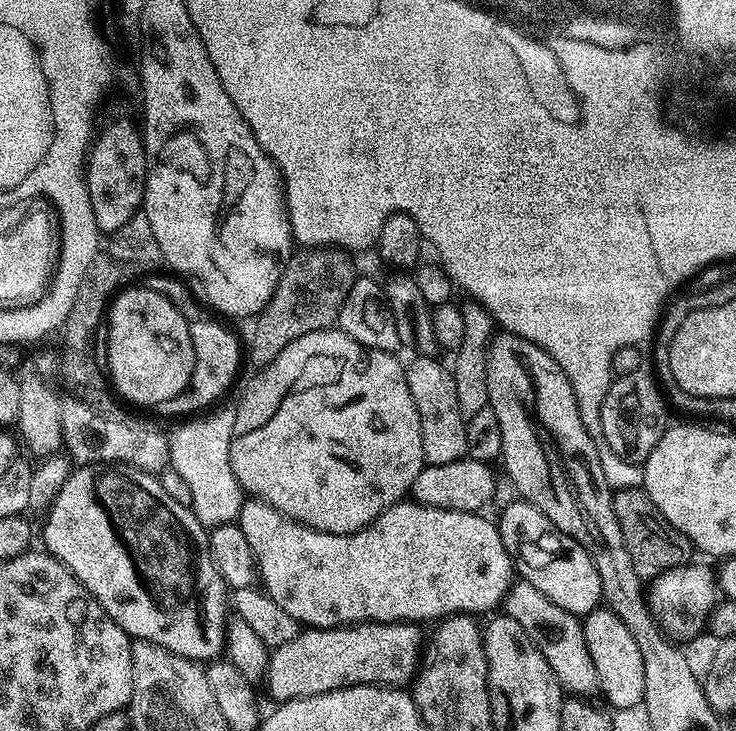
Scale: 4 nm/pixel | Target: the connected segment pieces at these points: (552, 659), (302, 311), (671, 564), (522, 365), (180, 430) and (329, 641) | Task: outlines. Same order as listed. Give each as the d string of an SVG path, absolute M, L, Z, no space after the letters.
M517 579L508 588L502 601L503 615L514 618L522 630L535 642L536 648L556 675L556 681L565 693L581 698L591 697L600 687L598 670L594 670L594 662L590 662L590 654L586 650L584 625L581 617L562 610L555 602L550 602L542 590L530 586L530 582Z
M306 248L293 251L288 263L280 271L280 281L276 293L266 302L266 306L256 316L246 316L239 321L238 335L242 341L246 360L264 368L294 338L311 332L327 332L340 319L342 302L354 286L358 272L352 265L353 257L338 248Z
M643 487L617 488L612 494L612 505L614 506L614 518L618 518L618 527L622 529L622 542L626 542L626 550L630 550L630 558L635 560L641 569L656 568L682 568L693 559L694 549L690 538L682 534L654 506Z
M497 331L492 337L492 342L488 346L488 365L486 366L486 386L488 387L488 407L494 410L494 414L498 418L498 427L502 430L502 440L538 440L536 442L536 456L538 458L546 458L546 476L548 472L552 474L552 464L554 468L562 468L562 484L566 485L566 492L578 490L580 492L588 492L592 490L592 464L598 462L598 440L597 437L591 436L586 430L586 426L582 422L582 414L580 413L580 403L576 400L576 395L572 389L572 383L567 374L562 370L562 366L558 366L558 362L554 362L554 358L550 358L550 354L546 354L546 350L542 350L534 342L530 342L521 336L515 336L513 332Z
M232 406L219 408L199 418L177 423L180 425L167 433L168 463L189 484L192 513L209 530L233 523L246 503L245 493L238 478L234 478L234 470L230 466L230 438L234 434L236 410Z
M416 622L398 624L354 624L334 628L305 627L290 642L271 649L268 657L266 685L276 702L310 698L314 694L326 694L339 688L349 688L351 684L379 684L381 686L404 686L413 679L420 664L422 650L421 625Z

